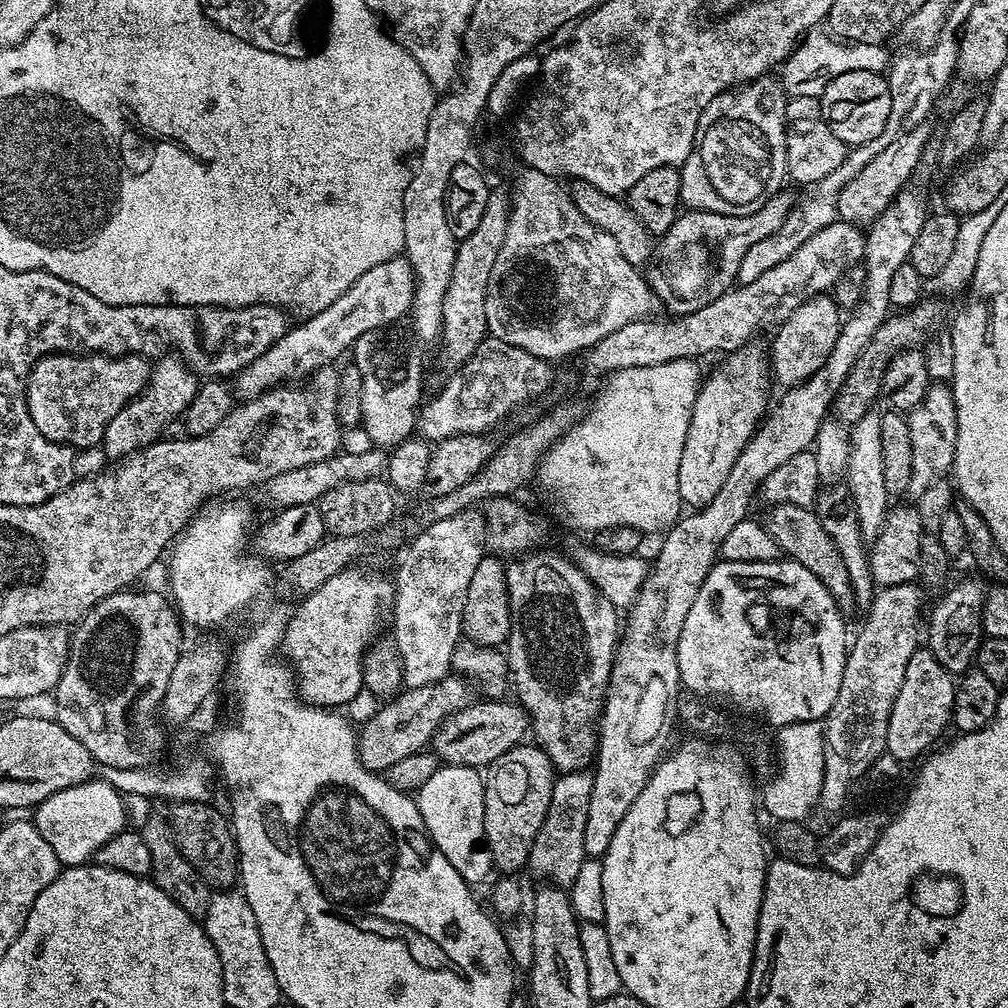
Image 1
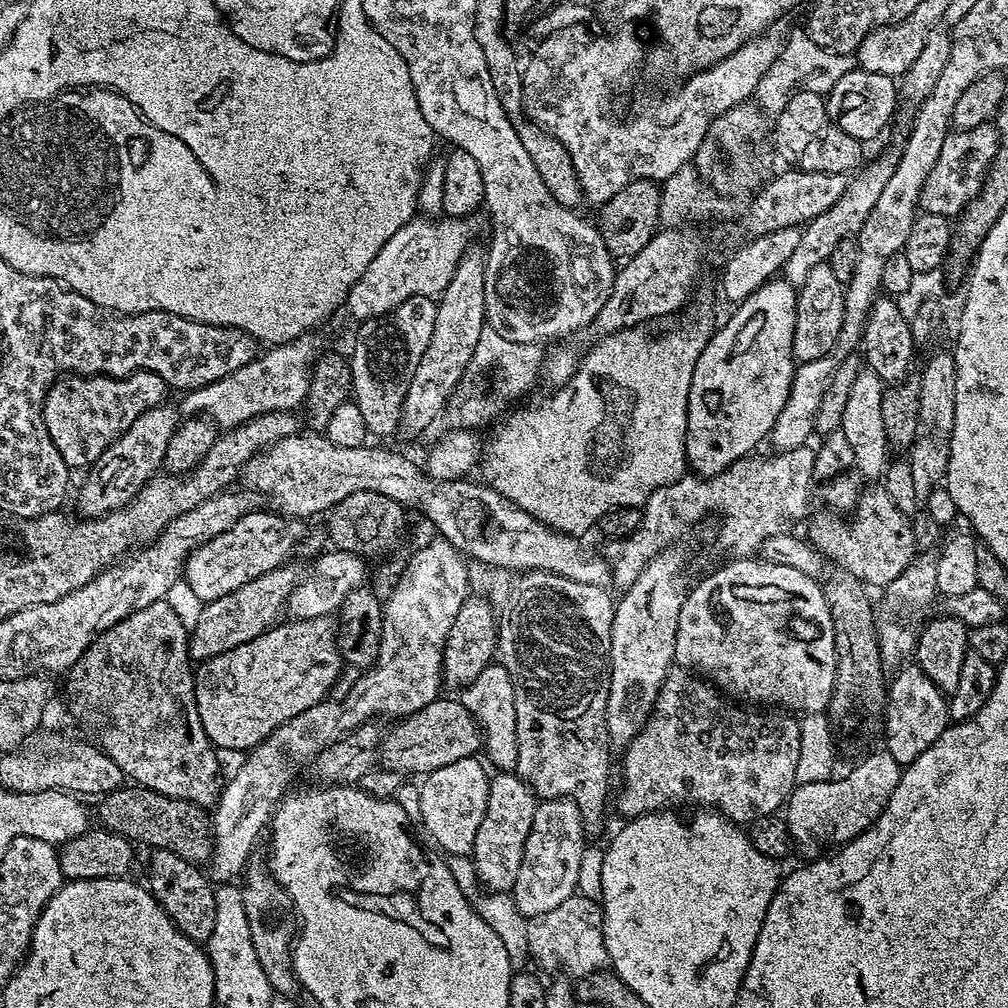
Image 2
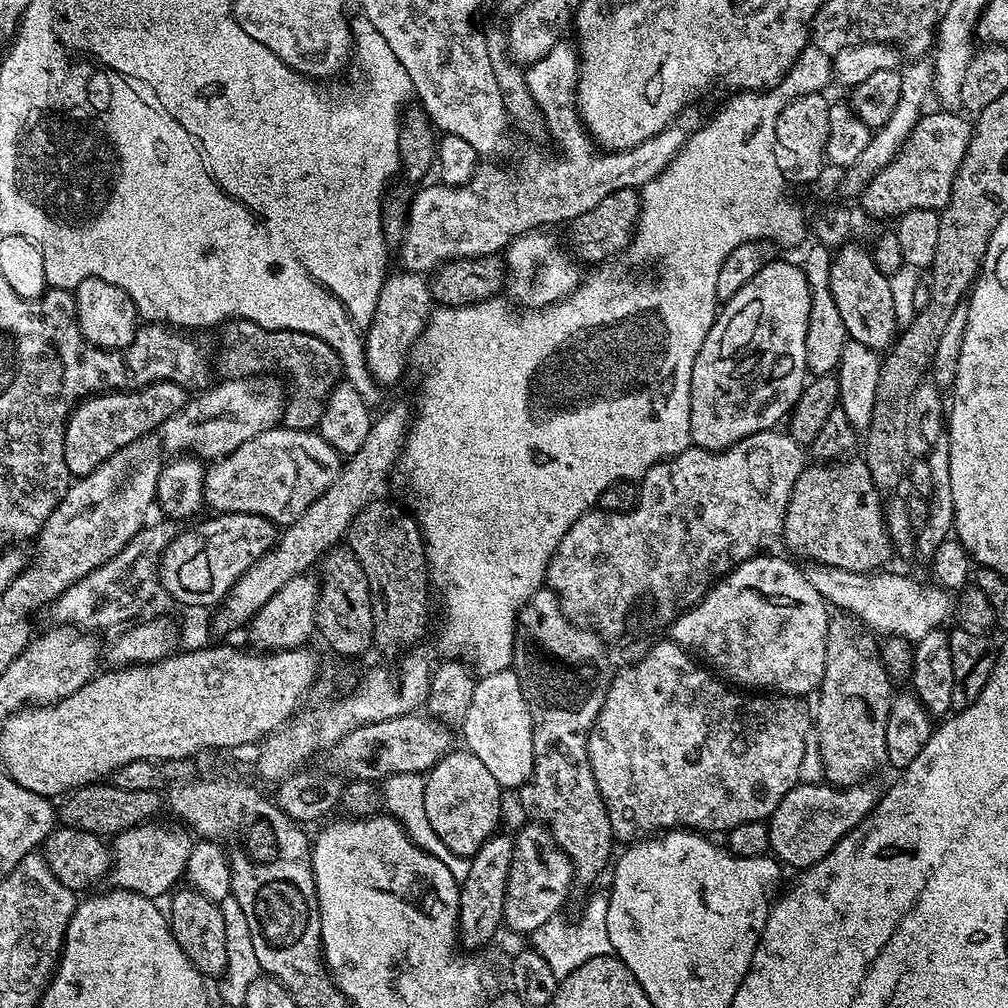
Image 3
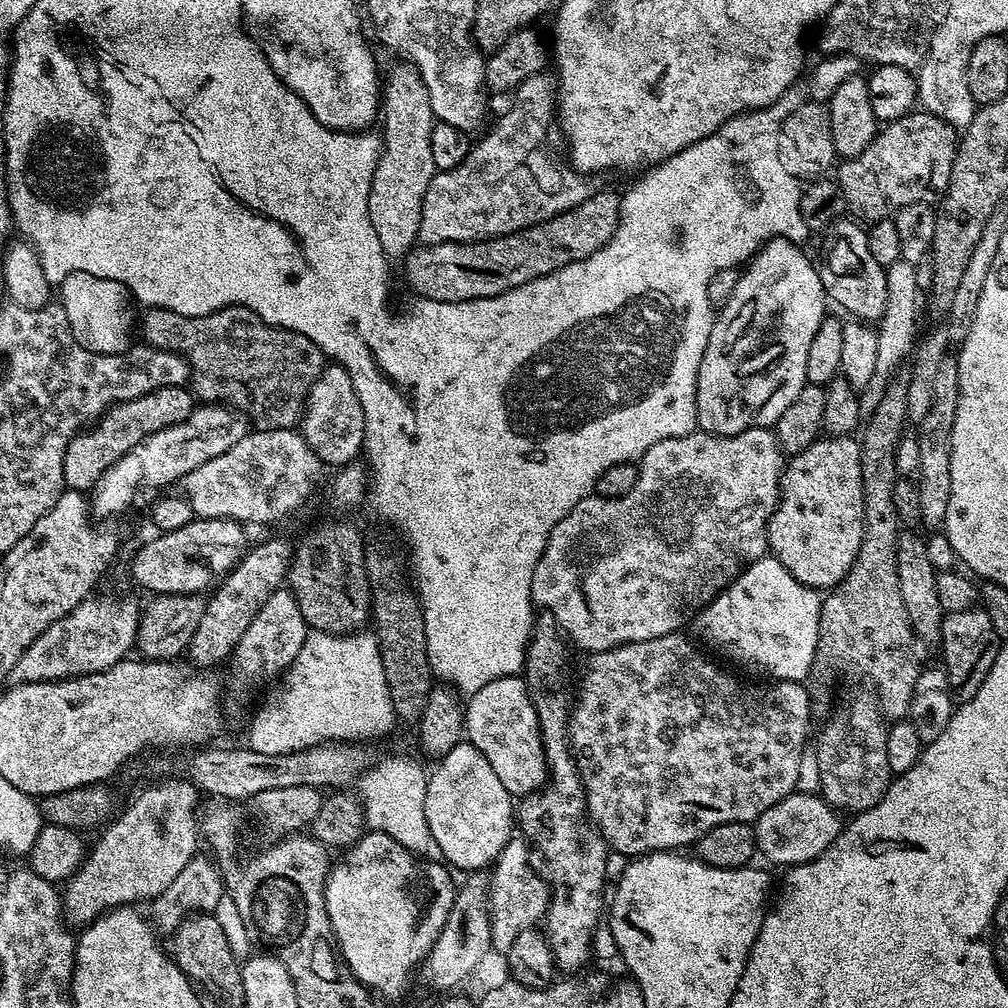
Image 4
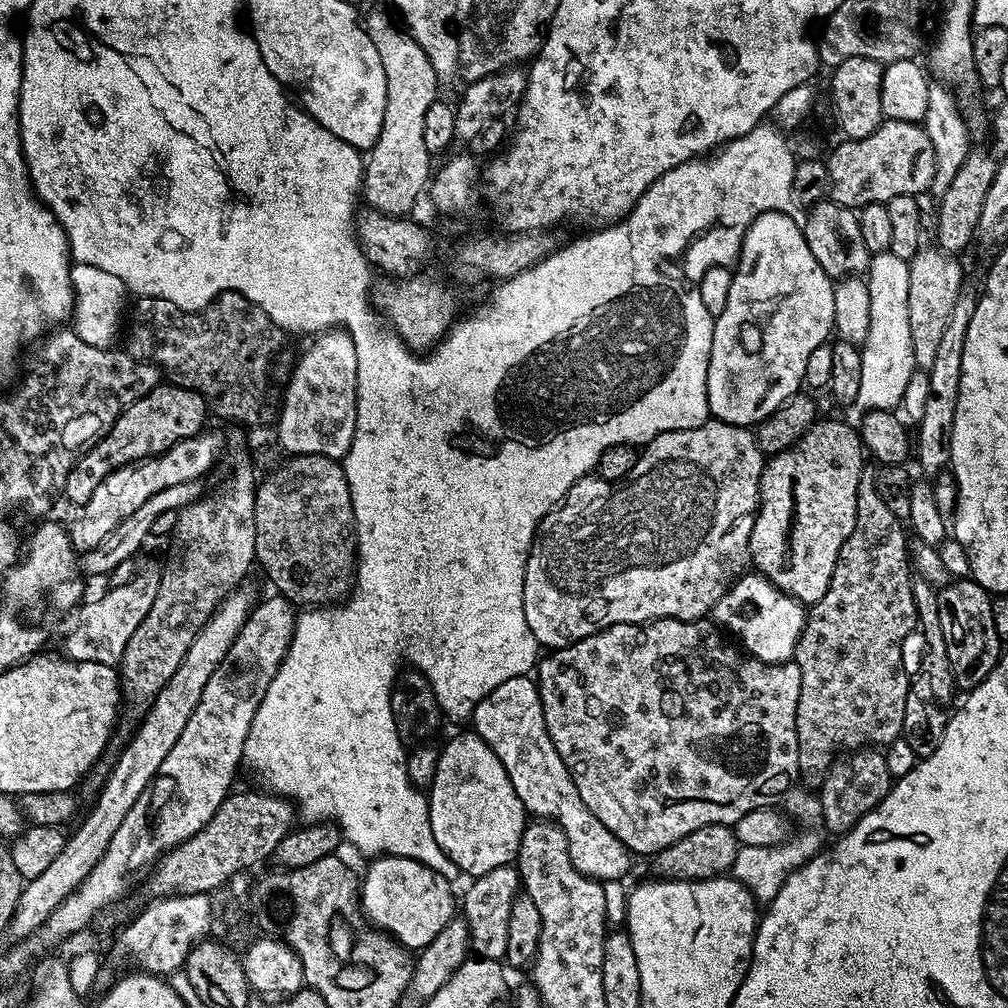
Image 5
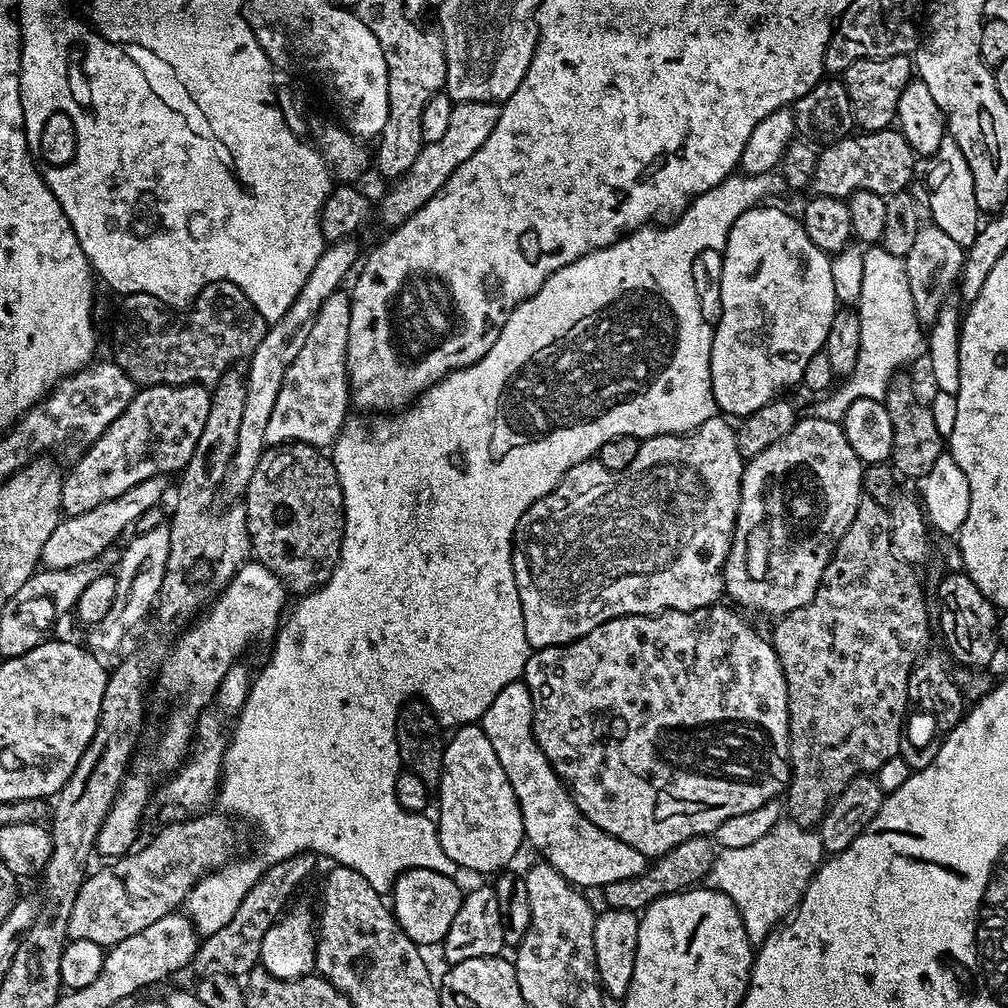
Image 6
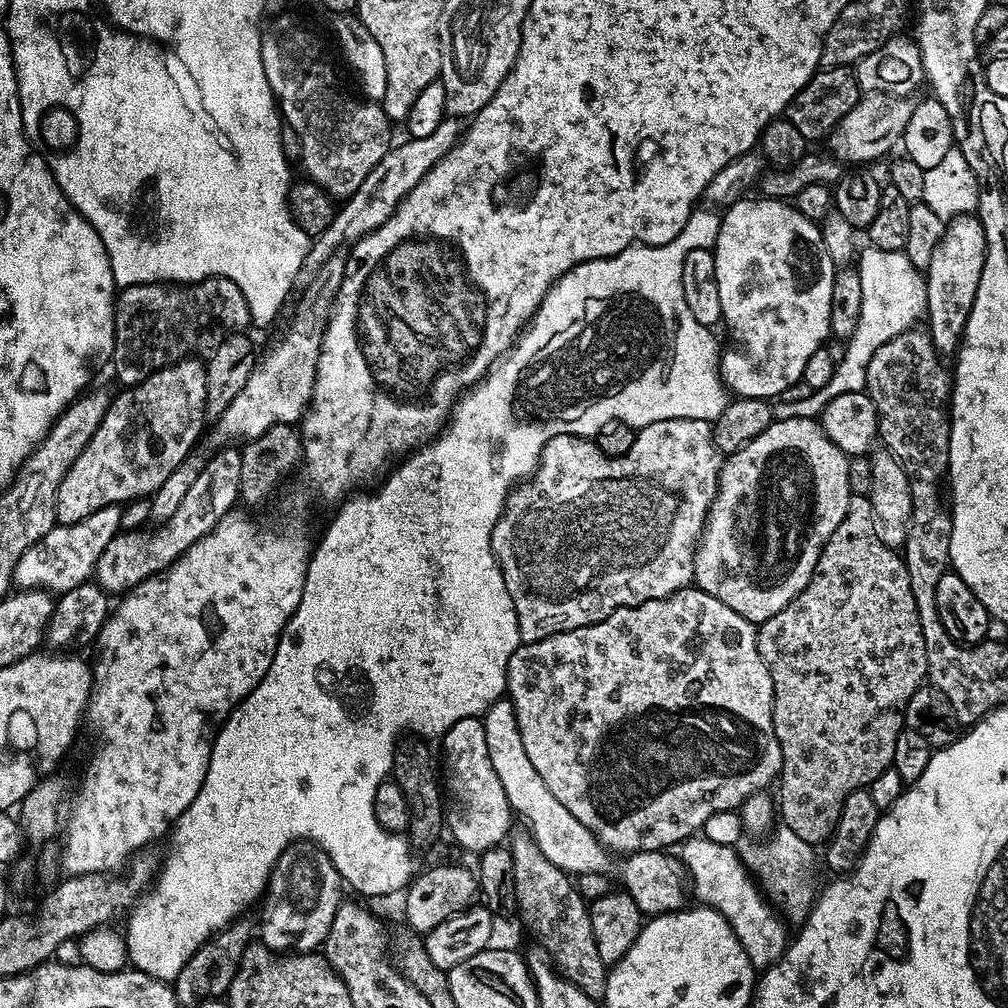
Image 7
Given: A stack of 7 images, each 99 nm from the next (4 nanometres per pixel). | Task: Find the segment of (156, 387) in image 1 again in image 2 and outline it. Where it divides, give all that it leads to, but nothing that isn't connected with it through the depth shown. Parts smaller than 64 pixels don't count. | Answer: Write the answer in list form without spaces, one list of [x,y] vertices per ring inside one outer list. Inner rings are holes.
[[[172,402],[159,404],[142,414],[142,418],[138,418],[130,430],[122,433],[85,475],[89,476],[80,488],[79,515],[84,518],[105,516],[107,512],[125,508],[146,487],[149,480],[161,471],[166,448],[181,420],[177,405],[175,408]]]

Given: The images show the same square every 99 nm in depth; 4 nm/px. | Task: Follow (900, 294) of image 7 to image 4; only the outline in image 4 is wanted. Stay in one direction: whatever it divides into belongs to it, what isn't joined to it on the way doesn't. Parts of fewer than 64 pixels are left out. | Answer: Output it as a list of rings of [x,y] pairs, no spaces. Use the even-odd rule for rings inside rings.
[[[896,260],[886,270],[884,282],[884,312],[878,321],[876,341],[878,342],[878,354],[876,358],[876,373],[870,378],[868,387],[859,393],[861,413],[871,414],[876,411],[880,395],[888,384],[890,377],[901,367],[904,355],[909,355],[913,349],[916,332],[916,298],[918,291],[915,286],[915,266],[910,262]]]

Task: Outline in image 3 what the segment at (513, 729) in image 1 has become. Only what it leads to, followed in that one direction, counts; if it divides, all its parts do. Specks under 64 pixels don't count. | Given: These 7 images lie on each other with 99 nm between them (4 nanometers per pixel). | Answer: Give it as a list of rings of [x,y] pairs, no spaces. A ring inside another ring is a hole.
[[[419,711],[386,718],[382,722],[362,726],[346,734],[346,738],[342,738],[338,743],[329,745],[326,749],[328,764],[332,767],[329,769],[338,770],[339,775],[344,778],[373,782],[383,781],[394,774],[424,774],[443,756],[448,755],[453,747],[452,732],[449,725]]]

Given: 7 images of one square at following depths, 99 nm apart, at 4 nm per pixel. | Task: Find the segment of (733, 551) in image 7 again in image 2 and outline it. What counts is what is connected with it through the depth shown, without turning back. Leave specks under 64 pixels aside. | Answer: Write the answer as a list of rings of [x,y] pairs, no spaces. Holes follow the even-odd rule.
[[[882,486],[868,487],[861,491],[856,502],[856,520],[848,521],[848,518],[831,510],[813,511],[807,521],[806,536],[833,565],[845,568],[847,572],[854,574],[854,578],[863,580],[865,585],[882,590],[890,582],[894,582],[894,578],[898,578],[898,574],[902,574],[906,566],[910,566],[918,549],[910,517],[898,510],[898,506],[894,506],[893,499]]]

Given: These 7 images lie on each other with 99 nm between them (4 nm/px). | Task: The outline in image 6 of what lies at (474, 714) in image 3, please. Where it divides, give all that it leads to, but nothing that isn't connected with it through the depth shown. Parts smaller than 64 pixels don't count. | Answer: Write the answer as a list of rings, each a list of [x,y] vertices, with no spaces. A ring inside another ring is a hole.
[[[517,682],[506,686],[506,690],[490,702],[482,721],[486,738],[490,738],[490,746],[494,746],[494,754],[498,754],[498,762],[502,762],[502,770],[506,770],[506,778],[510,778],[510,786],[518,798],[525,841],[532,843],[562,878],[581,890],[603,890],[610,882],[642,874],[646,867],[645,853],[606,834],[606,830],[594,826],[594,822],[578,810],[563,780],[556,775],[552,763],[544,757],[532,736],[532,710],[528,687]]]

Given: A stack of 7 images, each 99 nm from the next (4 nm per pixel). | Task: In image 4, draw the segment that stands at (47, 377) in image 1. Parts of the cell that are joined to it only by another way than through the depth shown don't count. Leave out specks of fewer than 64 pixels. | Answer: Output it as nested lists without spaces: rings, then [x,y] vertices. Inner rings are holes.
[[[187,387],[159,388],[137,400],[128,400],[124,404],[115,405],[110,414],[103,417],[102,425],[104,424],[105,432],[93,427],[83,434],[73,436],[69,442],[64,459],[65,489],[87,493],[100,481],[105,470],[116,463],[117,453],[127,449],[130,441],[139,442],[154,432],[162,432],[166,428],[174,427],[175,424],[181,424],[183,420],[190,418],[193,407],[194,396]],[[128,436],[130,441],[128,441]],[[104,448],[108,452],[104,452]]]

